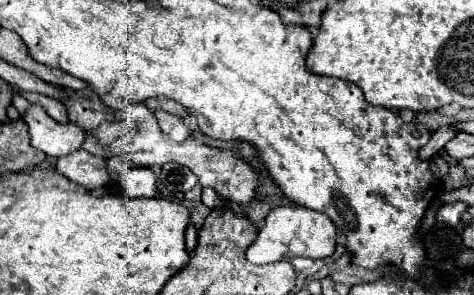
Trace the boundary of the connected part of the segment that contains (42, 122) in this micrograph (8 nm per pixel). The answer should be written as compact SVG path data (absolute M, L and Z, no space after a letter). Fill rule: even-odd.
M30 103L30 107L24 111L20 119L28 125L32 147L44 151L46 155L60 157L82 147L84 141L82 129L74 123L68 125L56 123L38 103Z

